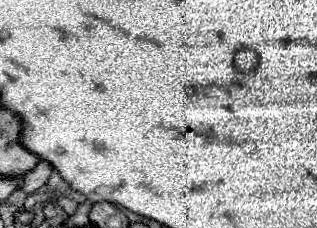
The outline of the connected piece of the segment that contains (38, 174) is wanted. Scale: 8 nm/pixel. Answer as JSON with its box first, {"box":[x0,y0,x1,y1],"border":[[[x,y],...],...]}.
{"box":[21,161,53,194],"border":[[[40,161],[34,169],[23,178],[21,190],[25,194],[31,194],[47,183],[53,172],[53,167],[46,161]]]}

